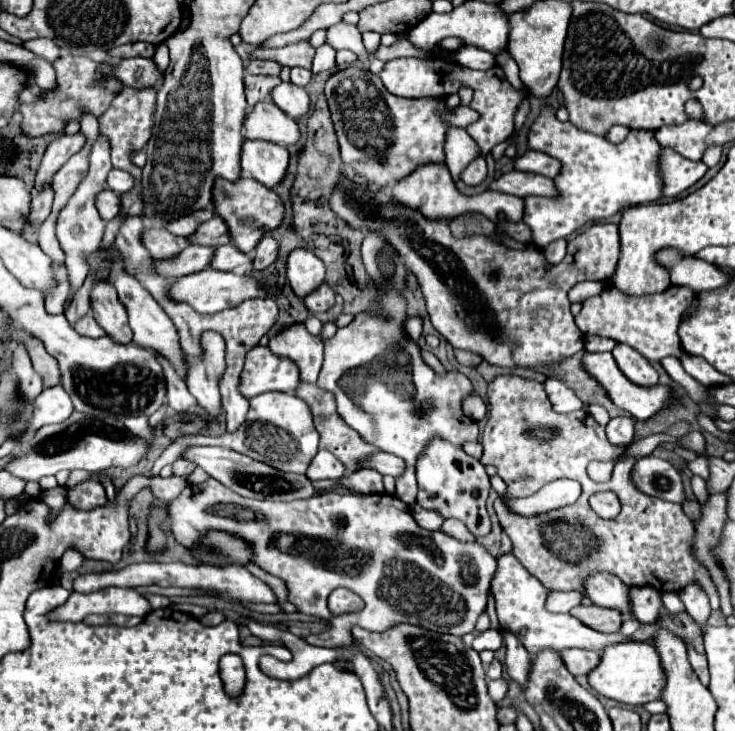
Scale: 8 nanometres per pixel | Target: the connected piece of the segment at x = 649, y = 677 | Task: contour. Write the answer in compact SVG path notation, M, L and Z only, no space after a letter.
M630 641L606 647L606 651L602 653L602 663L594 671L590 671L588 681L592 689L596 689L604 697L616 699L624 705L644 705L660 699L662 689L666 687L666 673L654 645Z

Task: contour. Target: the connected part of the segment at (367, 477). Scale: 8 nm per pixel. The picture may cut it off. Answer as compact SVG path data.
M360 469L356 473L344 475L340 481L344 483L344 487L356 493L384 493L382 475L376 469Z

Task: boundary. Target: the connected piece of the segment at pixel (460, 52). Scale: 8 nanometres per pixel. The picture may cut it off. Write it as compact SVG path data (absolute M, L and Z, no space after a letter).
M460 47L454 51L454 57L468 69L490 69L494 65L494 55L476 47Z

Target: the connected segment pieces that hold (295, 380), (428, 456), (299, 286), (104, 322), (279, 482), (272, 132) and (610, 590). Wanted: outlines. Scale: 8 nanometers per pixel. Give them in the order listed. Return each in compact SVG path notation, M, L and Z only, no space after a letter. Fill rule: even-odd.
M256 345L246 353L240 379L240 393L252 399L266 391L294 393L300 385L298 365L292 359L274 355L266 345Z
M434 437L418 457L416 479L418 479L418 503L422 507L436 509L446 519L456 517L464 521L476 537L484 537L490 533L490 519L486 513L486 499L492 487L490 475L486 473L484 465L478 459L466 455L462 447L454 447L452 443Z
M296 249L288 257L288 281L294 293L304 299L316 291L324 281L324 263L308 249Z
M106 279L98 287L94 287L92 295L94 319L116 343L132 343L132 331L126 319L126 309L122 307L122 303L118 303L116 297L118 295L114 295L114 287L110 287Z
M188 447L180 457L194 461L198 467L208 471L210 477L226 485L228 489L236 491L242 497L252 497L252 499L268 499L268 501L296 501L296 499L310 499L320 495L320 491L312 485L312 481L306 475L298 473L282 473L266 463L254 461L246 455L240 455L232 449L224 447Z
M258 103L258 107L252 107L246 117L244 137L288 147L300 141L300 129L298 123L282 113L274 103Z
M596 571L590 573L584 579L584 589L586 597L600 607L612 607L624 613L630 613L630 597L628 597L628 587L616 577L606 571Z

